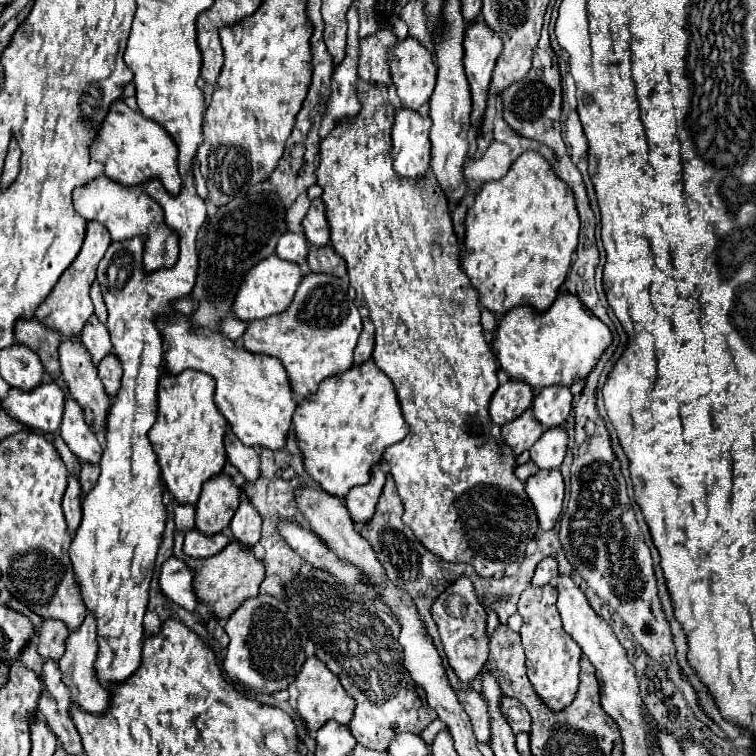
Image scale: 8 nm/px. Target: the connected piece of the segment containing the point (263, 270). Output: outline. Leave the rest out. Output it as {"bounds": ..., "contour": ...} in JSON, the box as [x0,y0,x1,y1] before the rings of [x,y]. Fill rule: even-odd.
{"bounds":[233,254,303,322],"contour":[[[275,254],[265,258],[263,262],[253,266],[253,270],[249,270],[249,274],[245,274],[245,278],[241,280],[241,286],[237,290],[237,298],[233,300],[235,318],[239,318],[243,322],[251,322],[251,320],[267,318],[267,316],[287,310],[287,306],[293,300],[295,290],[301,282],[301,276],[303,276],[301,268],[295,266],[293,262],[285,262],[285,260],[277,258]]]}

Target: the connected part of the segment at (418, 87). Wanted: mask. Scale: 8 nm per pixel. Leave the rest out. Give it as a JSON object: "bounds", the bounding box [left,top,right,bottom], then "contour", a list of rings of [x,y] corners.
{"bounds":[389,36,437,110],"contour":[[[411,36],[397,40],[393,54],[389,54],[389,68],[397,96],[405,108],[419,110],[429,102],[435,88],[437,66],[427,48]]]}

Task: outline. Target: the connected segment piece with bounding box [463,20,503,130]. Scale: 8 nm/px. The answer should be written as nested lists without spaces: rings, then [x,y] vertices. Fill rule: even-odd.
[[[477,20],[469,26],[463,48],[465,48],[463,66],[465,66],[465,74],[467,74],[471,96],[473,96],[471,124],[479,130],[483,112],[485,112],[485,100],[487,100],[491,74],[493,74],[495,60],[501,54],[503,44],[501,44],[501,38],[485,26],[485,22]]]

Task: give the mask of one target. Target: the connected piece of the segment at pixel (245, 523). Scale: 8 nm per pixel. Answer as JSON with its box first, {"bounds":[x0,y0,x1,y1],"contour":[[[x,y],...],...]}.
{"bounds":[231,496,261,548],"contour":[[[243,496],[241,504],[231,520],[231,536],[233,542],[237,542],[239,546],[245,548],[253,548],[259,538],[261,538],[261,516],[257,514],[257,510],[249,504],[249,500]]]}

